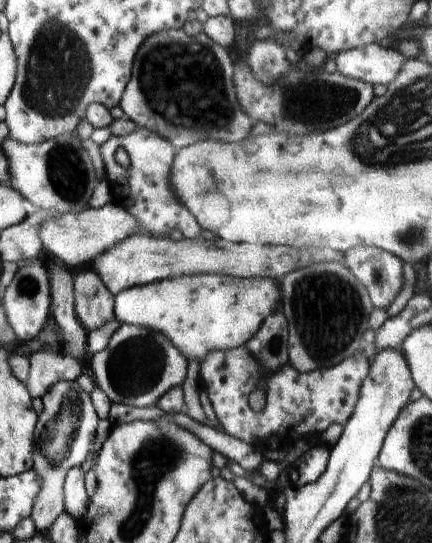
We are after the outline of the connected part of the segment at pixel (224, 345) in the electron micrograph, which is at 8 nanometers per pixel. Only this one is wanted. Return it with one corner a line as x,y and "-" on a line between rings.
194,274
194,276
178,276
170,280
152,282
148,286
128,288
126,292
118,292
114,296
114,316
120,326
136,326
156,330
170,340
178,352
184,354
186,360
196,360
198,364
210,352
226,352
232,348
242,348
264,324
264,320
278,310
280,306
280,288
272,284
272,280
234,280
230,276
212,276
212,274

